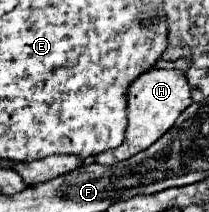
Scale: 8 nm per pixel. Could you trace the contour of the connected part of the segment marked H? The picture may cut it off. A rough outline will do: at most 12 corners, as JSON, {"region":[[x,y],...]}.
{"region":[[149,70],[129,88],[129,126],[111,166],[155,144],[191,106],[183,70]]}

